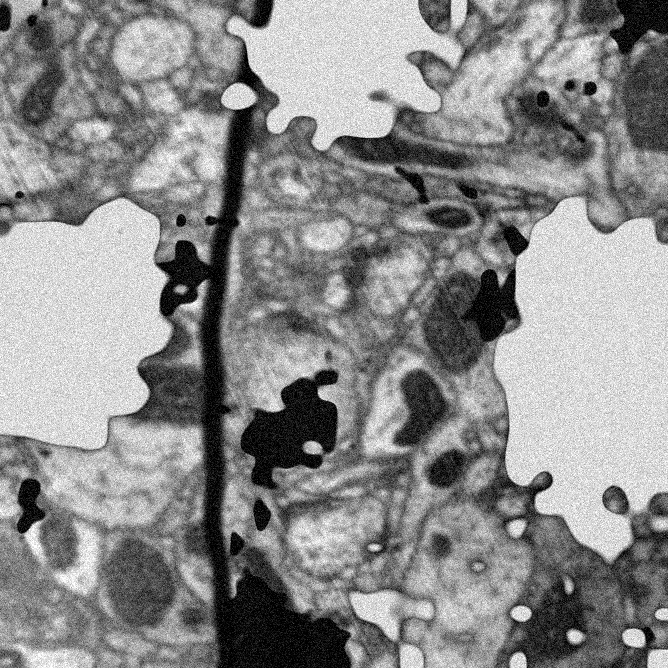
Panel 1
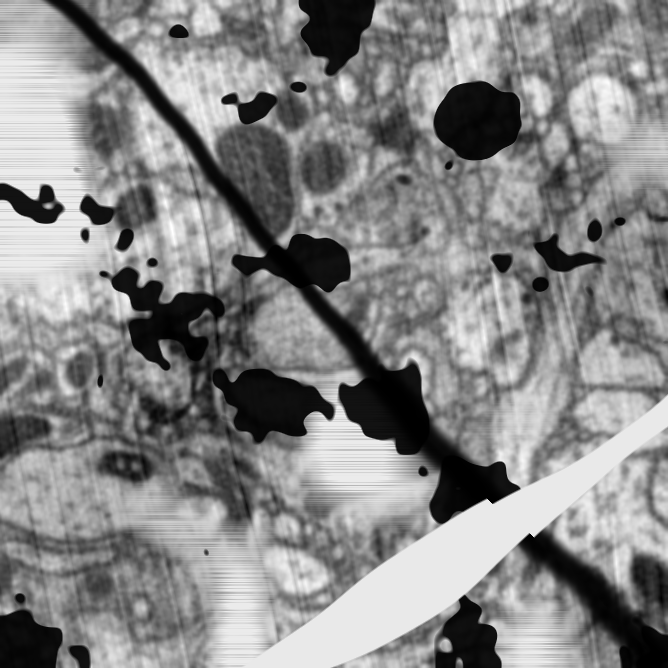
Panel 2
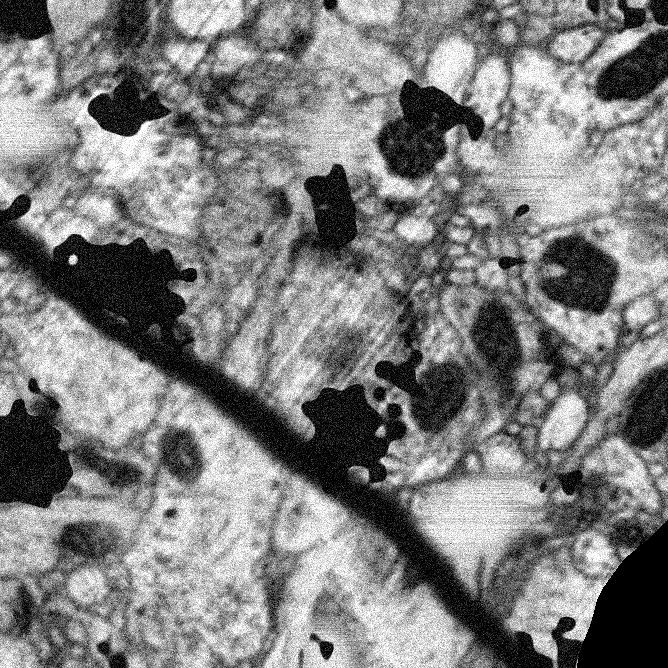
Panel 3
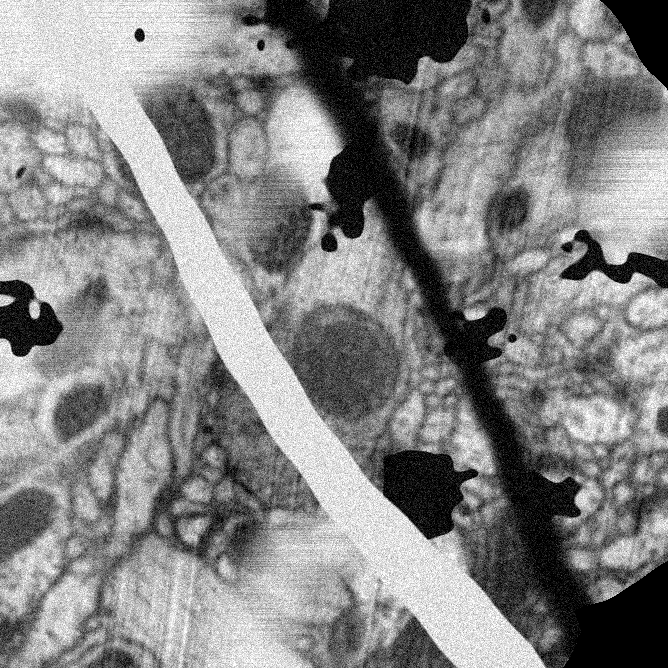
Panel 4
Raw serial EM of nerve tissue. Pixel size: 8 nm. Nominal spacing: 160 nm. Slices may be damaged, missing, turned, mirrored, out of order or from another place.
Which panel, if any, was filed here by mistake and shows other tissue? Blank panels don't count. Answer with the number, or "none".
none

